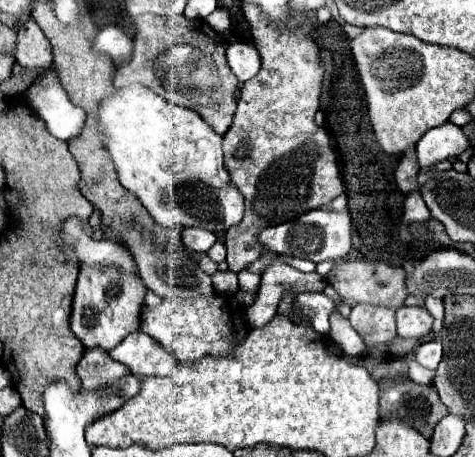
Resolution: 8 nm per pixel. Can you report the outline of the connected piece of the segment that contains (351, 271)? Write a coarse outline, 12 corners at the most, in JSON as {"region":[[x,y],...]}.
{"region":[[337,261],[327,283],[347,303],[403,305],[405,269]]}

